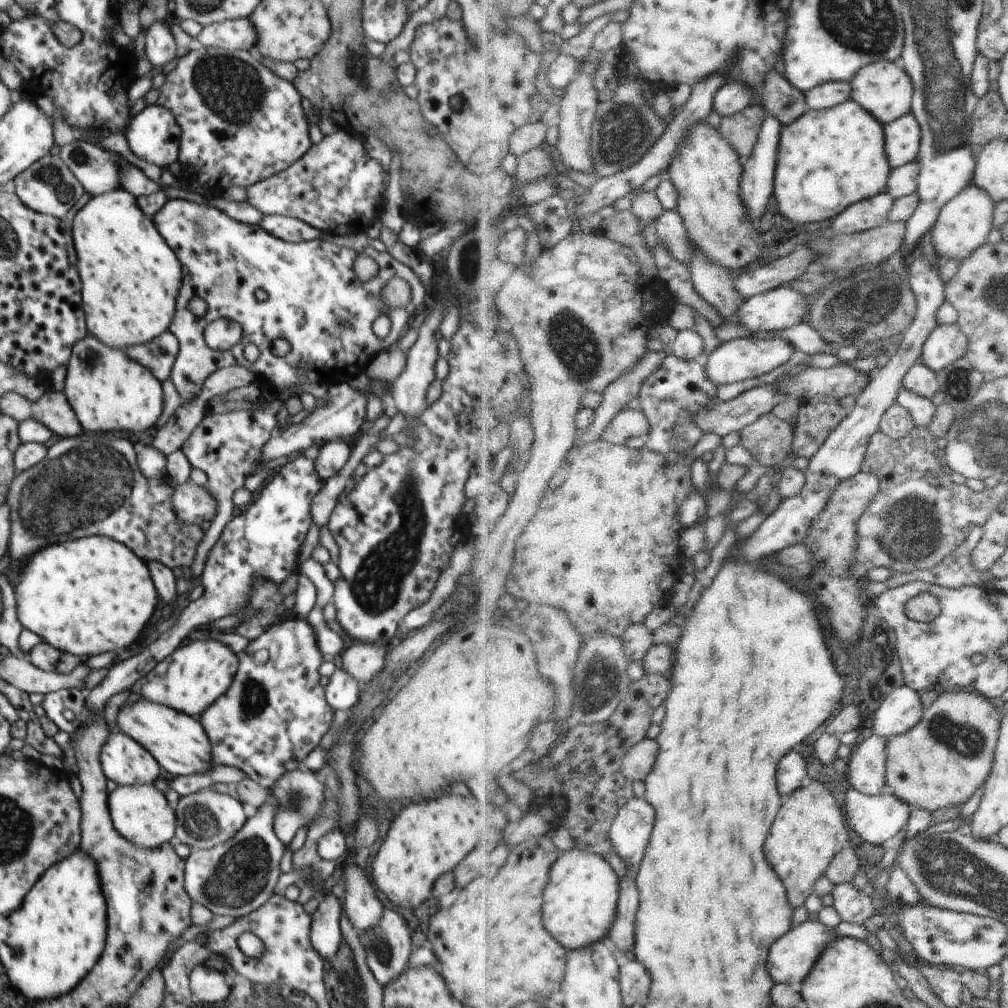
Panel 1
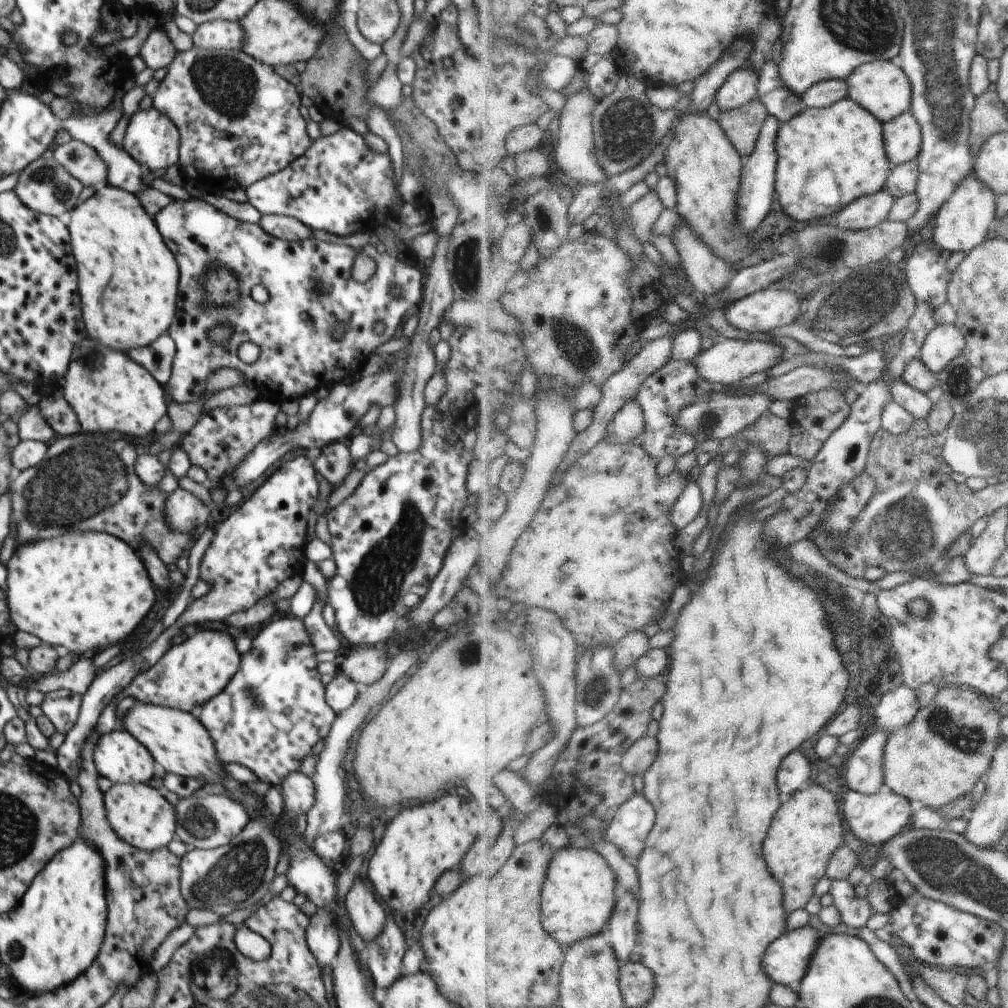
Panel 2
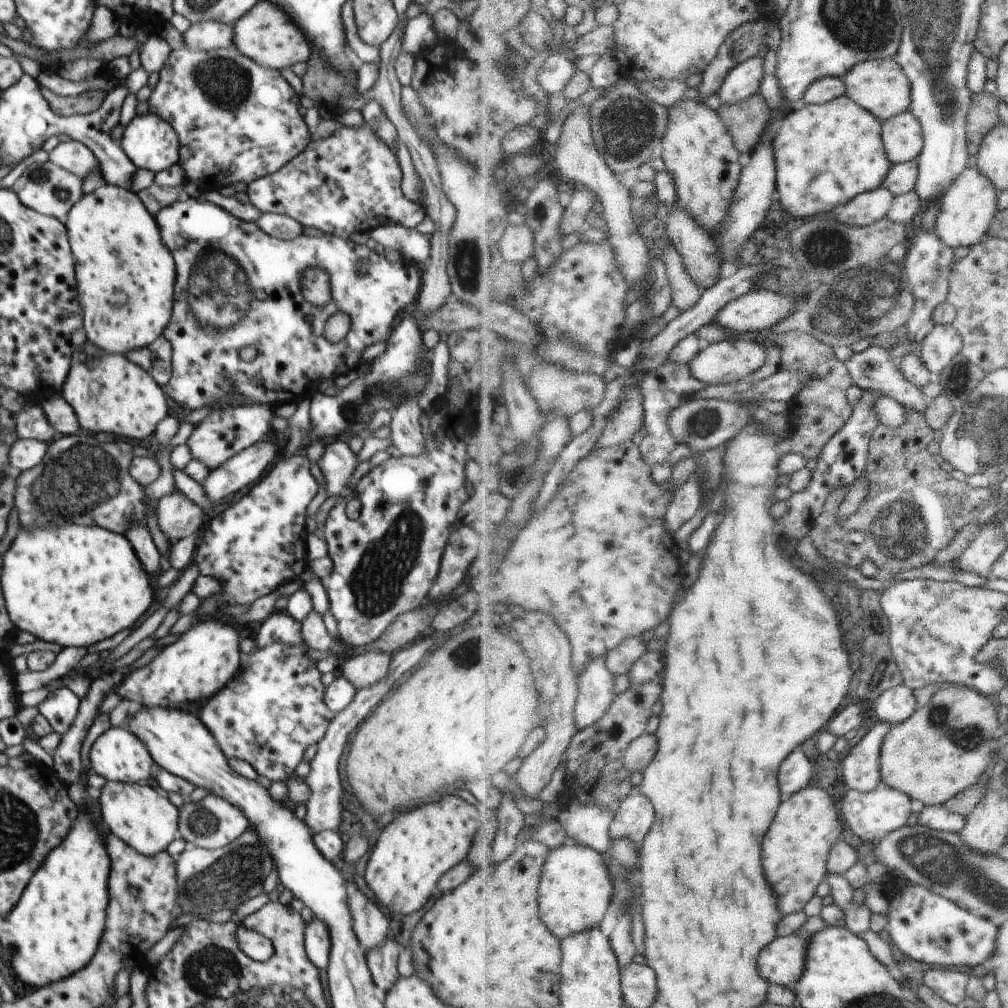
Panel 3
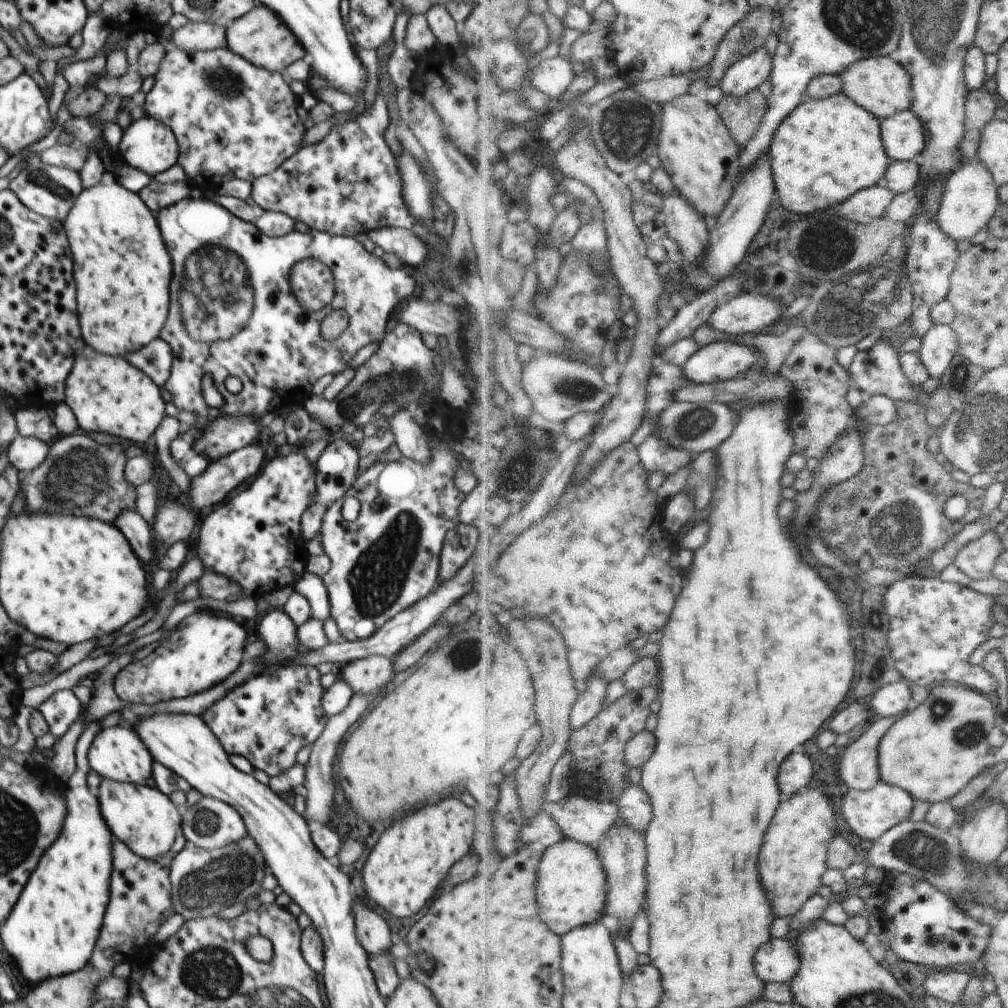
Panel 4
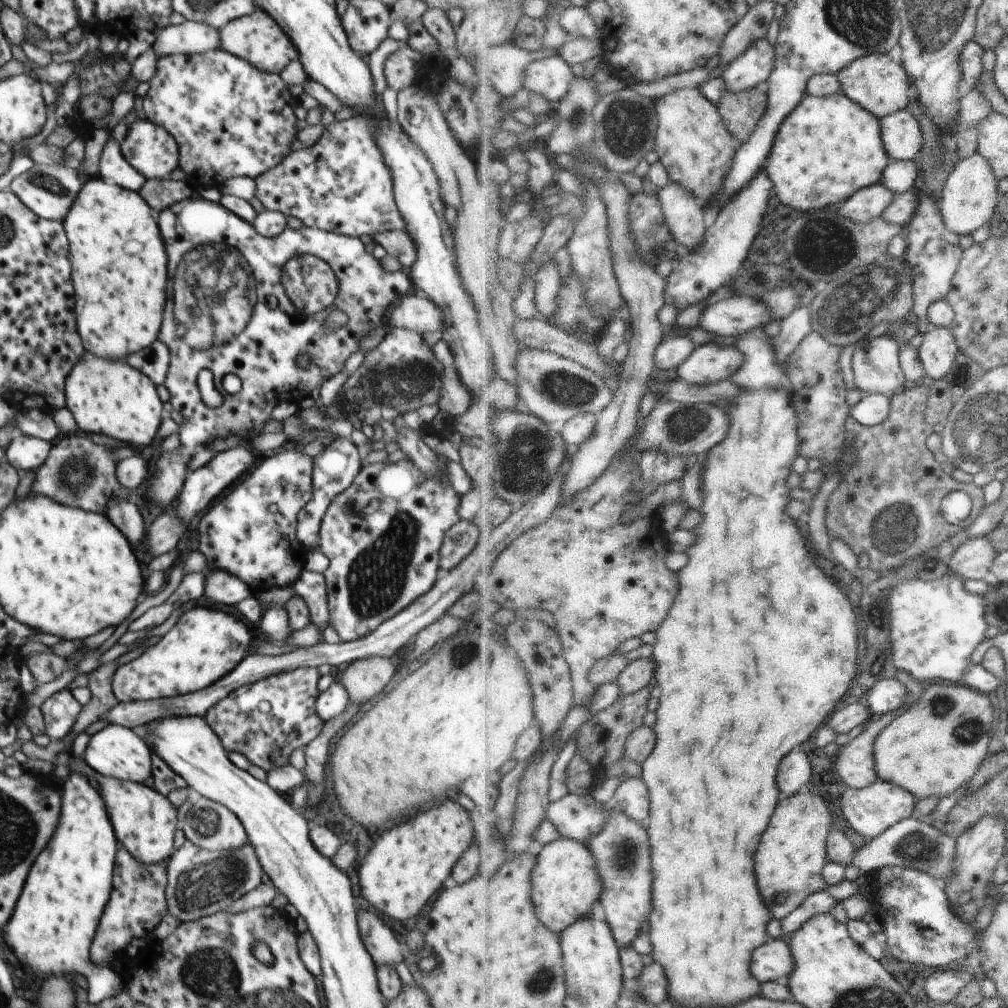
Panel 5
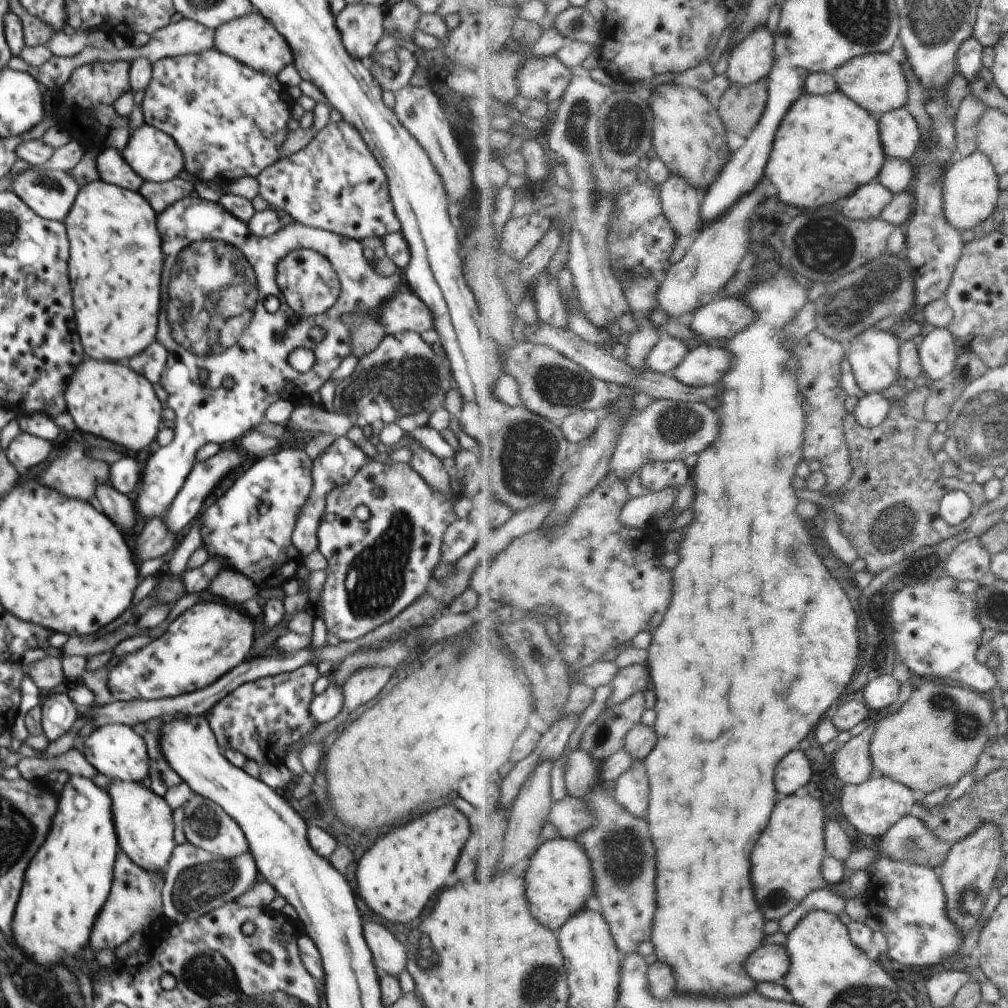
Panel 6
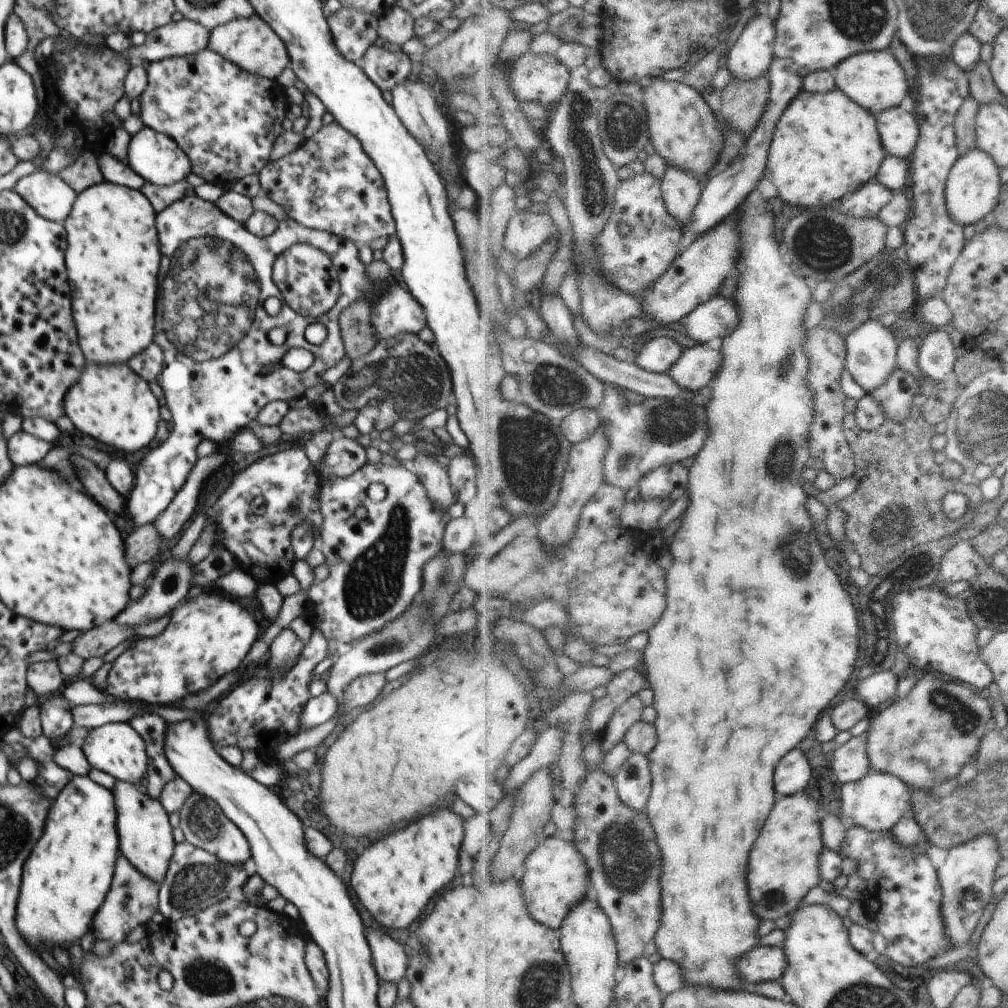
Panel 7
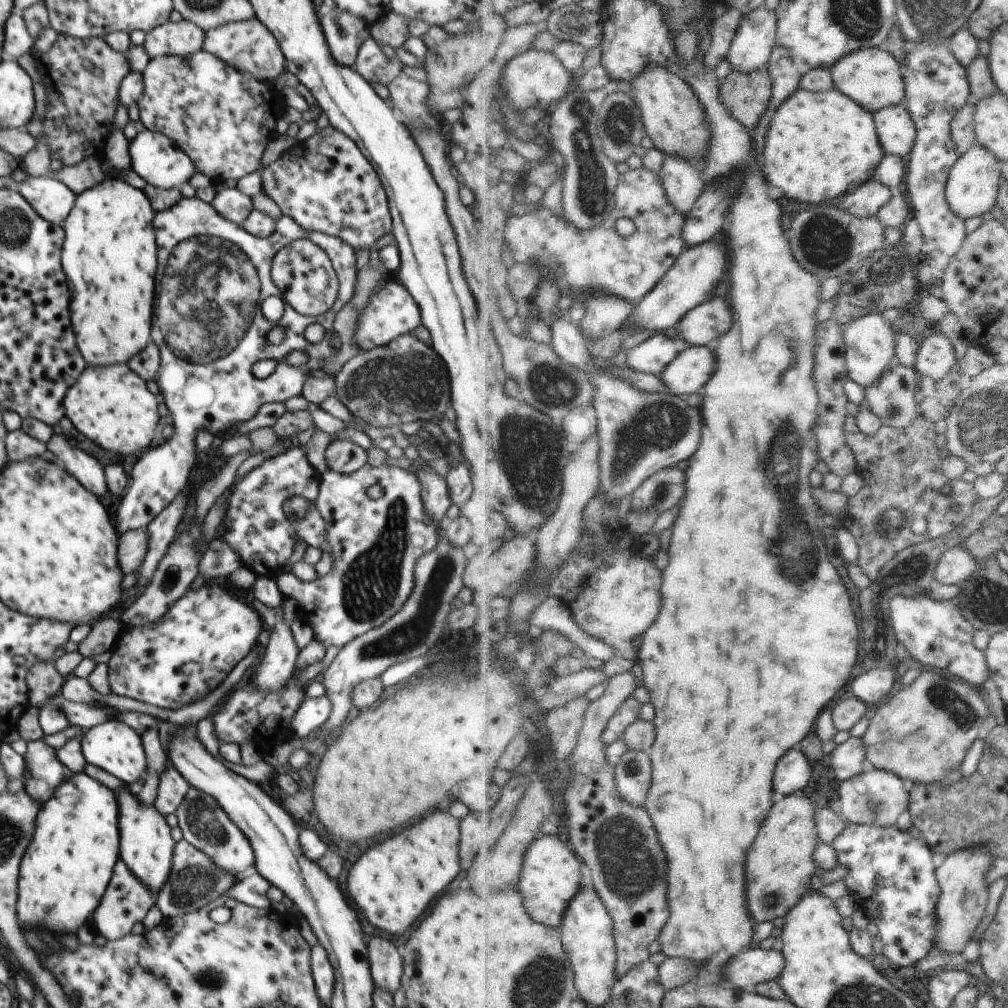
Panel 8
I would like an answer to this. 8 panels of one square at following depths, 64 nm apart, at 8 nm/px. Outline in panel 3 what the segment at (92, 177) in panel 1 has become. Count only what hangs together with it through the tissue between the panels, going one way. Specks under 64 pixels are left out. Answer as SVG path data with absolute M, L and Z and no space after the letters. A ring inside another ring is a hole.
M73 139L59 143L49 155L49 162L76 174L82 180L94 168L100 170L94 154L84 144Z

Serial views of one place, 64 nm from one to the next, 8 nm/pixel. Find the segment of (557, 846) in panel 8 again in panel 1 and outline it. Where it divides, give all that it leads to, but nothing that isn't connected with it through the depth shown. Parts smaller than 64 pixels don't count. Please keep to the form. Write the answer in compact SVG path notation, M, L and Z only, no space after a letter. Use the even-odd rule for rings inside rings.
M576 848L566 852L552 869L551 881L545 890L544 922L570 952L588 948L612 932L619 917L620 899L621 876L615 866L601 854Z

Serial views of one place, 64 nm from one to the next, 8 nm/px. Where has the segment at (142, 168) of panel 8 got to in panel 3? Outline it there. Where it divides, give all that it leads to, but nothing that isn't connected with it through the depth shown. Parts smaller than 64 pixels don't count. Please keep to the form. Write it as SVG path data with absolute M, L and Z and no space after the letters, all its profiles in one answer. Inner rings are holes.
M150 112L146 116L135 116L125 128L119 144L136 168L145 169L154 174L167 170L179 162L179 149L181 147L176 132L168 122Z

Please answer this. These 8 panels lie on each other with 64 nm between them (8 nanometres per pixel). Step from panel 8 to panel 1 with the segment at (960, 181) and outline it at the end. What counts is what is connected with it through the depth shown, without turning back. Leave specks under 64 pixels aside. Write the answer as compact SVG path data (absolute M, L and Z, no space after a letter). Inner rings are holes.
M972 180L958 196L949 201L931 230L932 245L942 261L948 259L966 261L980 246L988 242L988 235L994 229L994 202L987 191L979 188Z

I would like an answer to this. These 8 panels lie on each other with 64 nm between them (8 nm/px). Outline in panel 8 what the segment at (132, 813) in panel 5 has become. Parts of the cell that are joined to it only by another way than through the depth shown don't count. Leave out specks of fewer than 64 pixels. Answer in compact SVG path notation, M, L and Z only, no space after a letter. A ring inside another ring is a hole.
M123 785L116 792L119 805L119 859L144 886L157 896L171 874L173 849L176 844L171 836L171 828L153 804L141 804L136 794L130 792L128 786Z

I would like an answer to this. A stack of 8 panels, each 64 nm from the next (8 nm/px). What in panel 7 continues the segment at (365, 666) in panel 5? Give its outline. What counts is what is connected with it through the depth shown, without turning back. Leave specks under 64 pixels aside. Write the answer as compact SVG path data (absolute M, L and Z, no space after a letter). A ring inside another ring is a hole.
M375 673L356 678L345 690L347 710L369 707L376 702L386 684L385 673Z

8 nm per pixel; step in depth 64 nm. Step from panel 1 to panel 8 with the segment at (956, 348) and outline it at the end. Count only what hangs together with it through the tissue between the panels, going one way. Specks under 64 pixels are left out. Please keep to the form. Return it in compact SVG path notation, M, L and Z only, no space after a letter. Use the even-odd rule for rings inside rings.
M934 329L926 332L916 370L936 382L944 379L955 364L955 348L951 340Z

